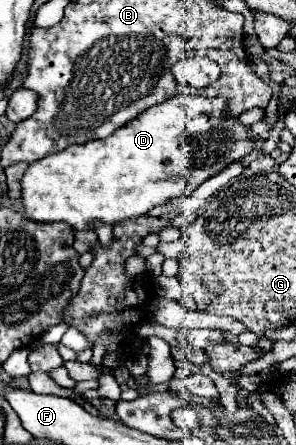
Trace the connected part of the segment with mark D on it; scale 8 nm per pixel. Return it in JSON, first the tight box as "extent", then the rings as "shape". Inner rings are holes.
{"extent":[22,94,258,230],"shape":[[[176,94],[158,106],[150,106],[150,110],[144,110],[126,126],[114,130],[110,138],[70,146],[62,154],[50,154],[42,162],[34,162],[22,178],[22,202],[26,216],[36,222],[66,222],[76,230],[86,230],[92,220],[118,224],[126,218],[138,218],[170,198],[186,196],[188,186],[192,194],[192,190],[204,180],[254,152],[258,138],[252,138],[250,126],[242,124],[236,116],[224,116],[226,110],[228,104],[222,96],[206,98]]]}

